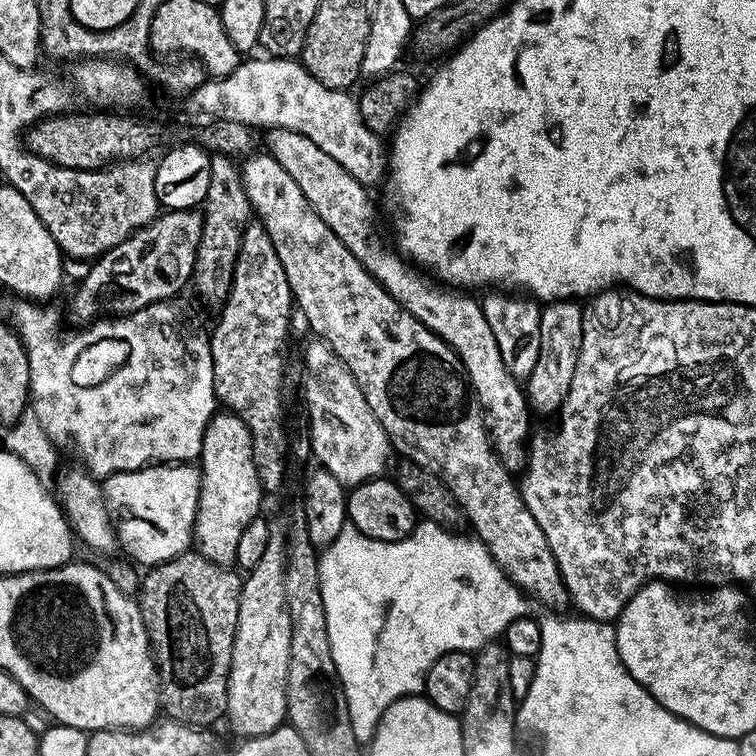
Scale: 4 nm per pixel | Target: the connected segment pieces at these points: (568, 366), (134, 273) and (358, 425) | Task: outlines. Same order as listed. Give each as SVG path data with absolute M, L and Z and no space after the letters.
M575 299L554 300L545 303L540 313L542 344L538 346L538 360L534 362L534 370L526 381L528 403L537 413L559 413L560 403L570 390L570 382L574 382L574 366L578 366L584 325L584 308L576 304L579 303Z
M169 209L157 215L146 227L132 232L118 246L103 253L90 265L88 276L79 281L70 308L83 322L99 317L100 299L113 315L128 315L154 301L175 299L192 278L197 246L201 241L204 215L199 210Z
M319 338L309 339L309 344L304 348L304 404L308 407L308 425L306 431L312 439L312 456L317 460L319 467L334 474L338 482L345 486L355 486L383 477L392 460L394 445L389 440L386 430L378 422L374 410L366 402L354 374L334 354L330 345Z

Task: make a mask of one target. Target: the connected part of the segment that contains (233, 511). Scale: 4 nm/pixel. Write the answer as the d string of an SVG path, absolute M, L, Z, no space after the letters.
M224 410L212 417L204 431L204 441L198 461L200 467L200 498L196 521L192 527L195 551L215 564L236 564L238 542L242 530L250 526L255 516L261 515L260 503L266 499L258 470L254 464L252 435L242 422Z

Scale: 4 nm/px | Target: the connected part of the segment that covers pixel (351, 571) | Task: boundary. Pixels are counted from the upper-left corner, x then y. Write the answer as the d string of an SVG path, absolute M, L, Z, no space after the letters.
M420 522L405 540L386 542L370 538L355 526L345 526L334 538L334 542L319 553L322 606L326 606L326 634L330 634L330 654L334 654L336 673L341 686L344 687L346 706L350 710L350 726L354 726L354 738L361 746L371 745L382 714L394 701L402 696L410 696L421 691L424 676L430 670L430 666L434 666L434 662L438 658L442 658L442 654L447 652L475 653L484 645L491 643L499 634L505 632L510 626L510 622L514 622L520 616L529 615L529 597L508 577L507 572L492 557L490 550L483 542L469 536L459 536L456 530L449 530L443 524Z

